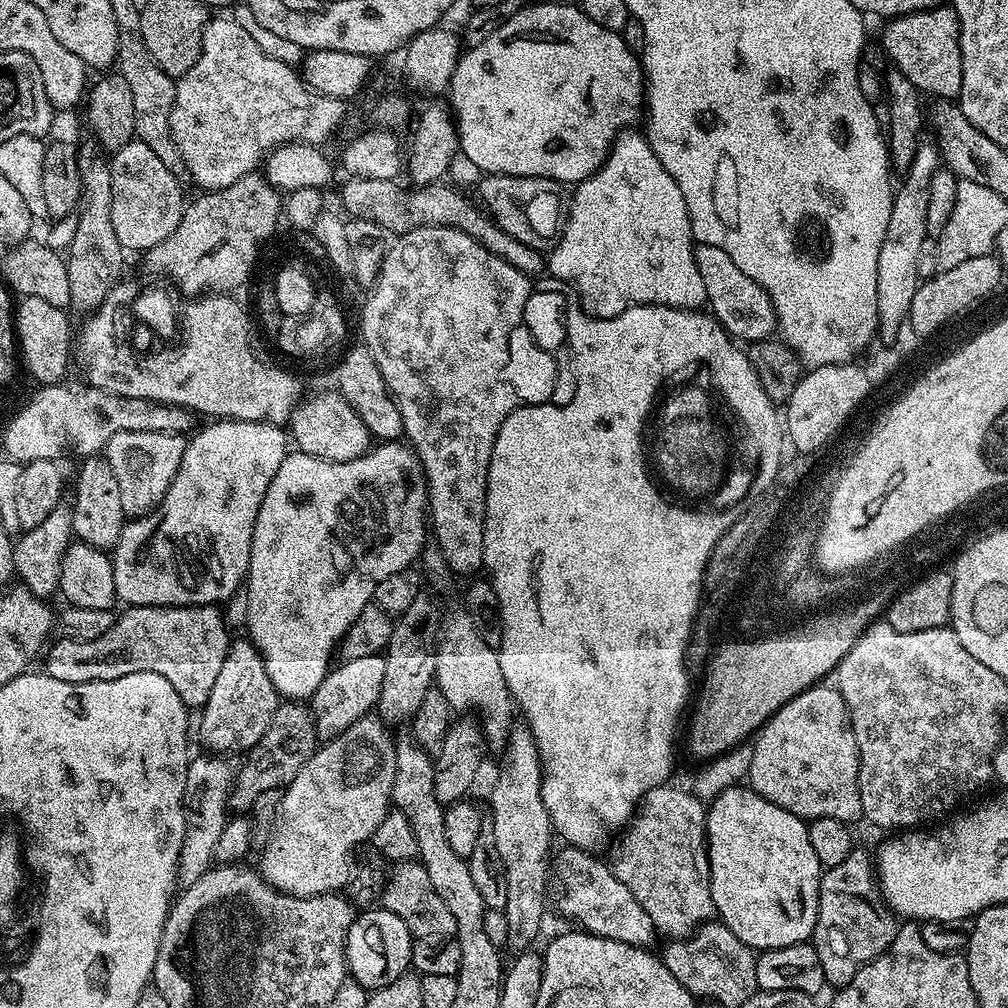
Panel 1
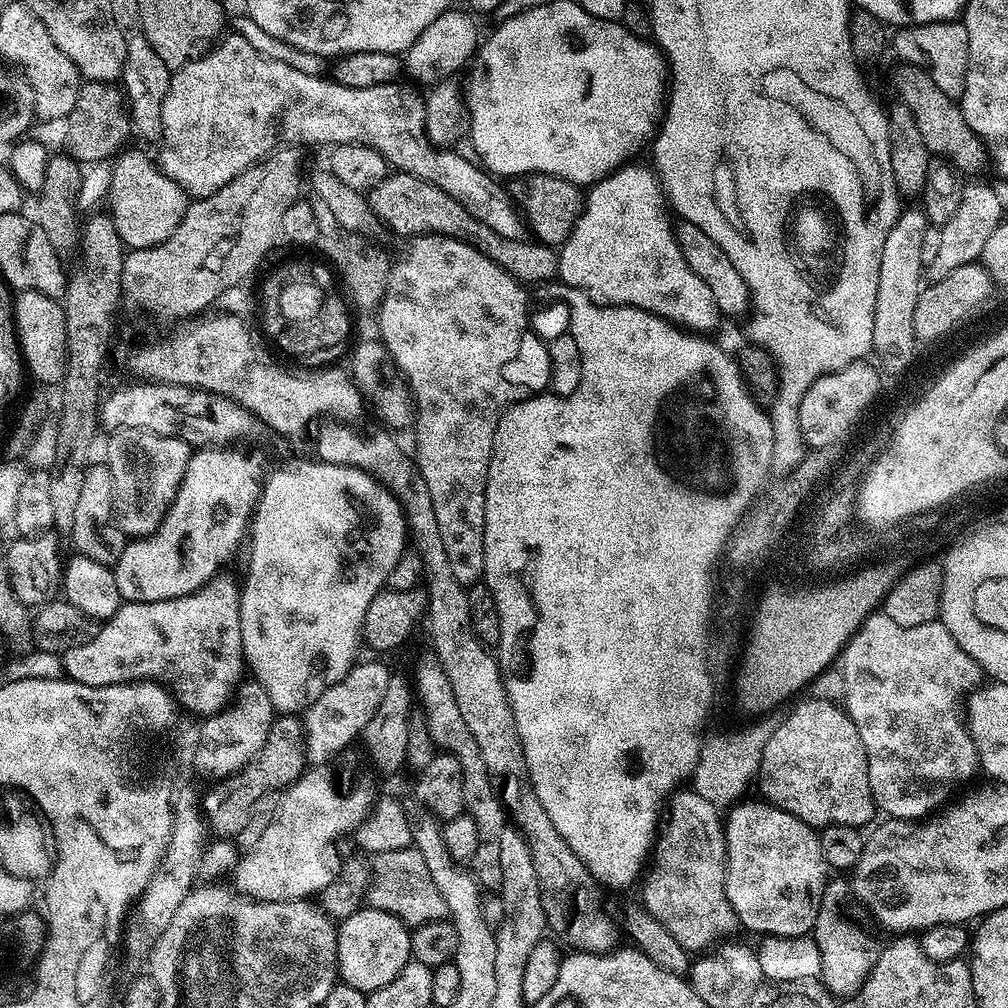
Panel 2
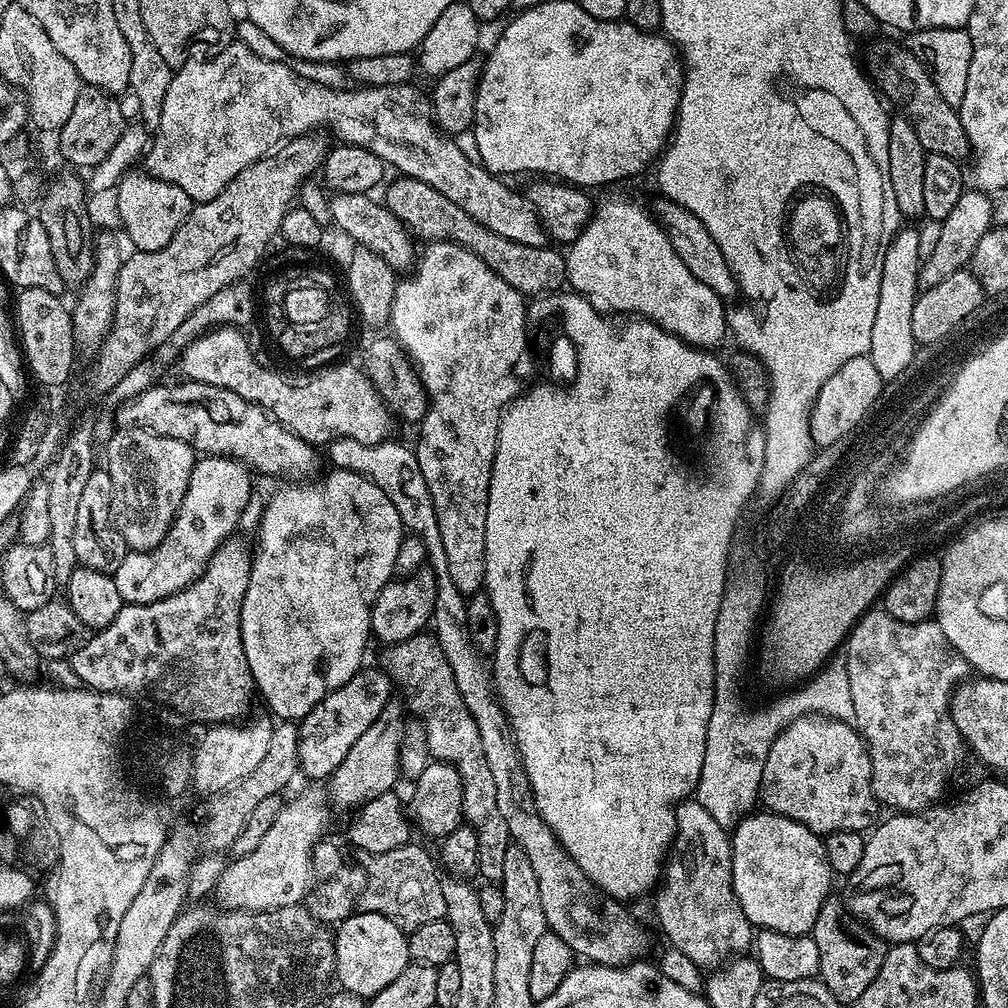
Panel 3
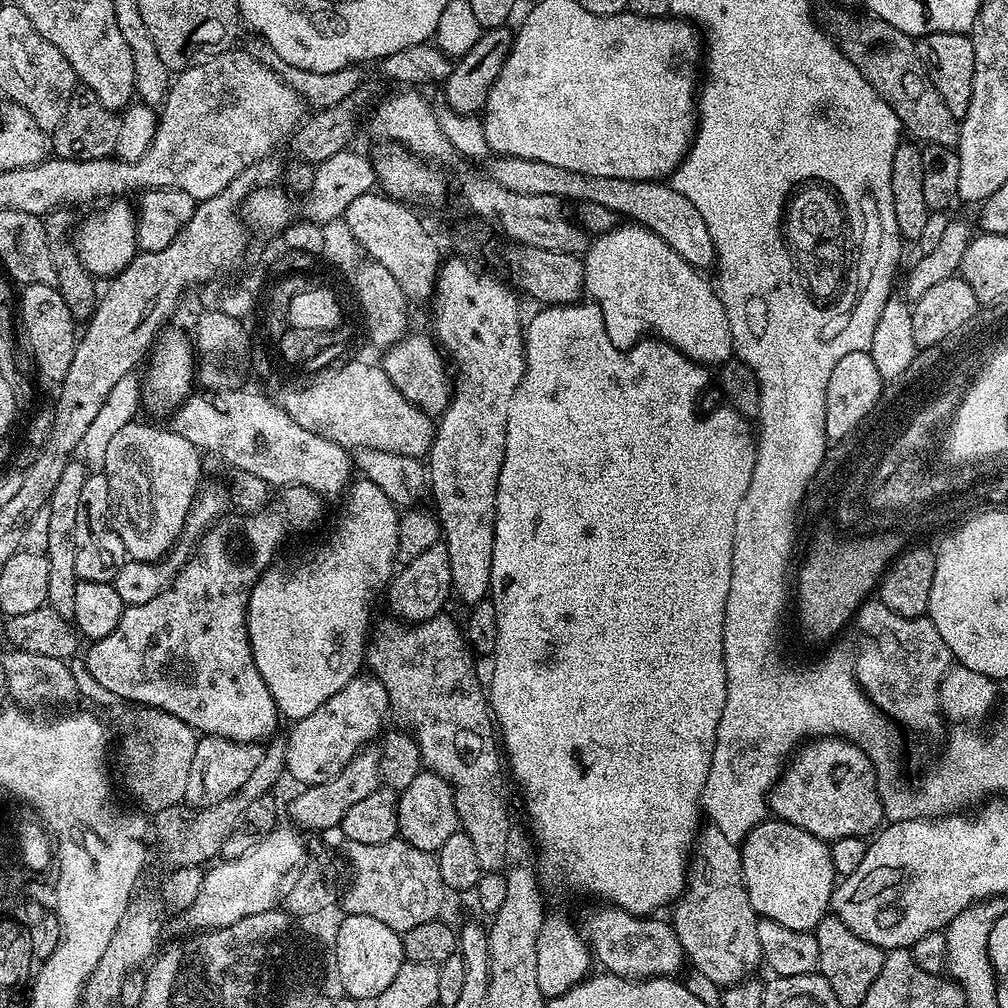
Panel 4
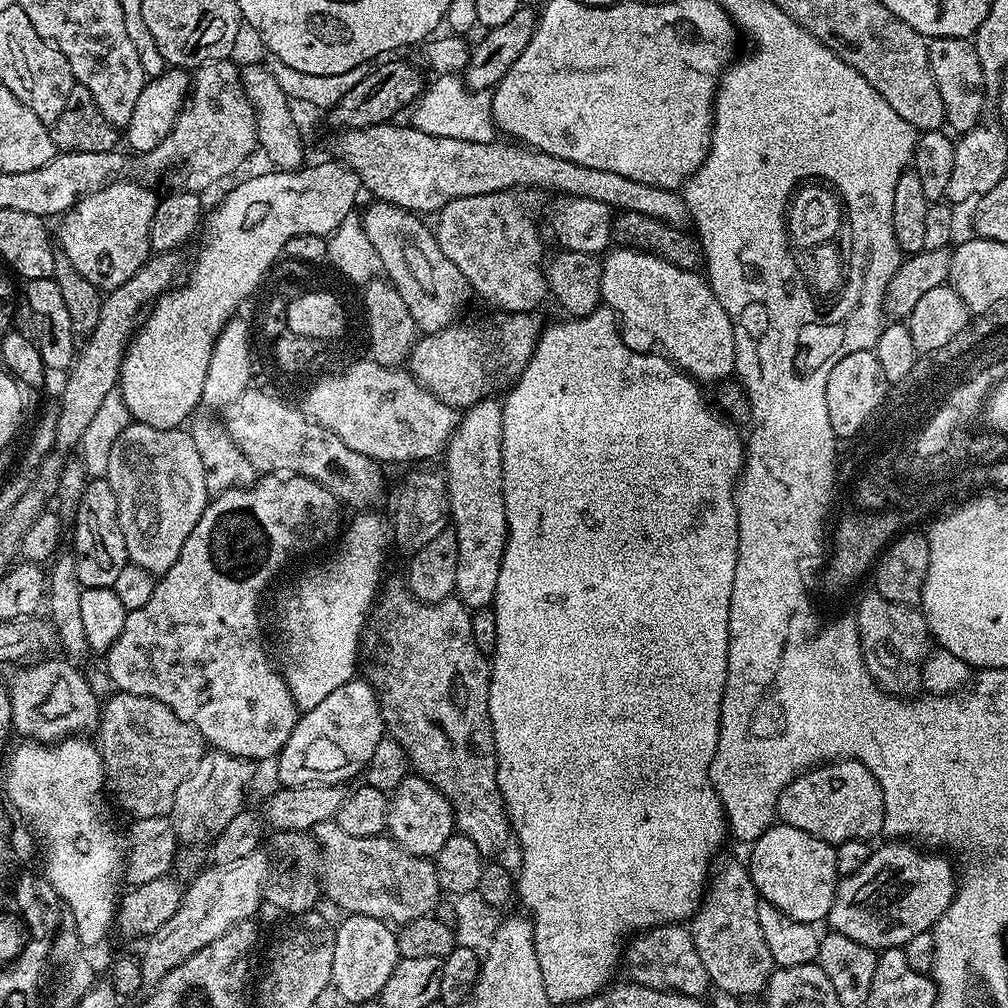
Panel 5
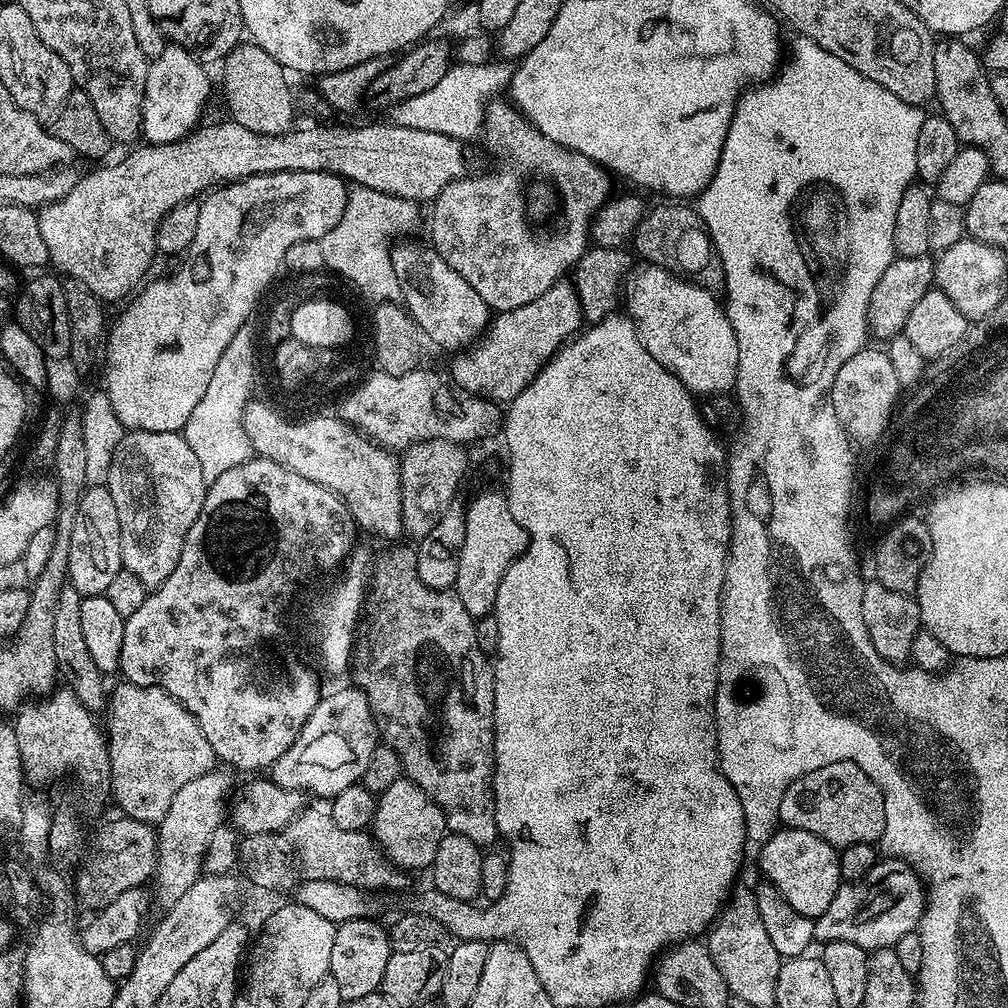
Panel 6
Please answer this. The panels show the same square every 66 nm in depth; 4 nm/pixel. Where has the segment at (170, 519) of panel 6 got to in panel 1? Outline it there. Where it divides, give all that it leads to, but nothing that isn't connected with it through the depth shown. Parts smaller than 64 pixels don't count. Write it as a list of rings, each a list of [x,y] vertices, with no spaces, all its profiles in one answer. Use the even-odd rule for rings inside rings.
[[[126,430],[110,438],[106,455],[118,478],[118,494],[122,497],[125,517],[144,516],[160,503],[174,474],[178,472],[187,445],[188,440],[179,432]]]

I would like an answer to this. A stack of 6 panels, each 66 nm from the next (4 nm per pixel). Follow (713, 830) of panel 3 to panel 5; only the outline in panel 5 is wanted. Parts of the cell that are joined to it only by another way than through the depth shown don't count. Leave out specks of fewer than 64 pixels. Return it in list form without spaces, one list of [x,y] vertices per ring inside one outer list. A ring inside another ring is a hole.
[[[741,861],[722,865],[720,873],[711,877],[700,909],[690,921],[690,931],[713,989],[741,998],[759,997],[767,989],[774,965],[770,946],[762,938],[762,926],[758,926],[756,908],[761,902],[752,874]]]

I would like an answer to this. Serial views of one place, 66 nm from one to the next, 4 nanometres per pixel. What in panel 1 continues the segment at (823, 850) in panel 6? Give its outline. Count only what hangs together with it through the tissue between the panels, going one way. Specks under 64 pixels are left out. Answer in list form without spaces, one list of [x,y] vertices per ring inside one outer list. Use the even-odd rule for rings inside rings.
[[[737,786],[722,790],[722,794],[718,794],[718,798],[707,805],[707,810],[708,861],[710,862],[710,874],[712,875],[712,897],[714,898],[719,923],[728,927],[746,946],[753,950],[767,950],[805,943],[811,937],[818,918],[818,898],[820,897],[820,877],[822,875],[818,857],[814,855],[814,849],[810,846],[807,823],[801,820],[799,816],[790,814],[790,810],[782,810],[782,806],[774,806],[774,802],[762,798],[762,794],[758,794],[750,786]]]

